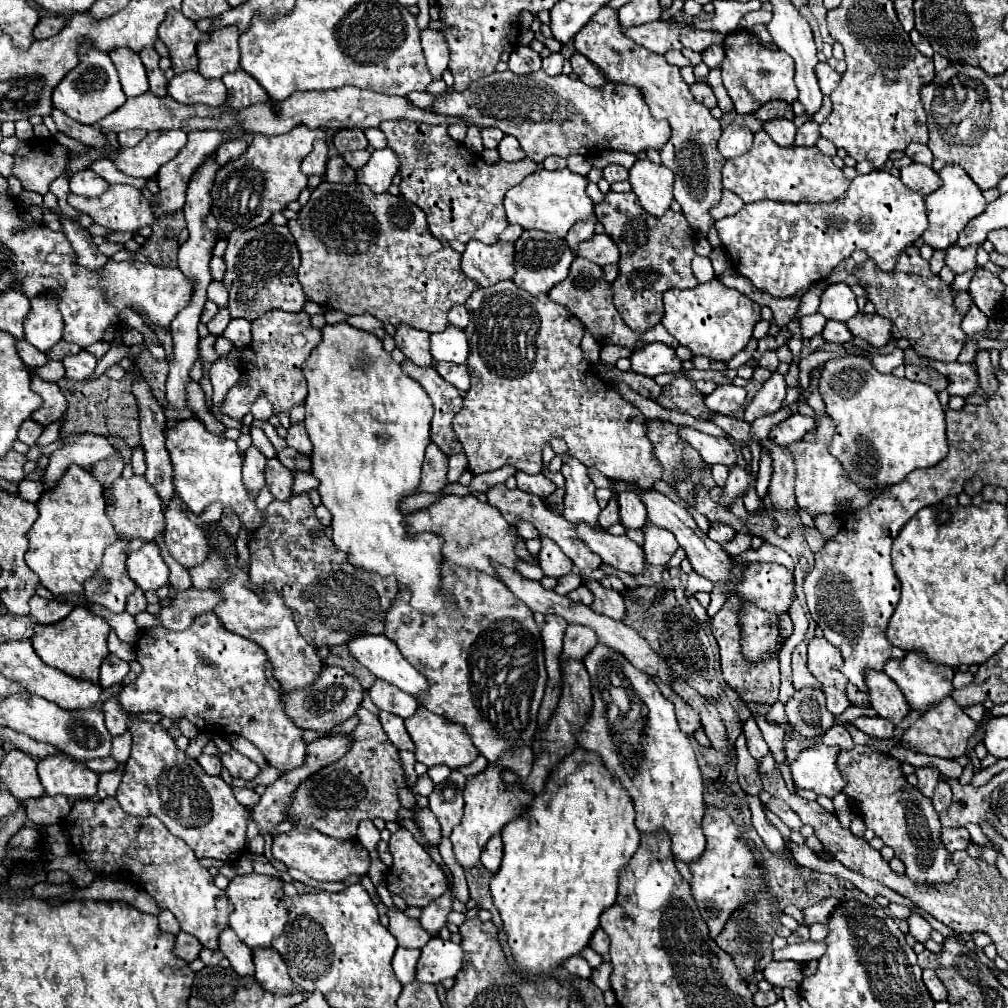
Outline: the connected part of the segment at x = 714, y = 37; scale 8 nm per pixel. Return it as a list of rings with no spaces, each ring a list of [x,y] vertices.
[[[689,28],[689,32],[681,34],[681,44],[685,48],[691,48],[693,52],[705,52],[705,48],[717,44],[723,46],[725,36],[721,36],[719,32],[693,32],[693,28]]]

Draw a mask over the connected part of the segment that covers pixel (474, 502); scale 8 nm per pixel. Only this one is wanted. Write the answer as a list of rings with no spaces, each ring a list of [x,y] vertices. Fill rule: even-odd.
[[[443,496],[429,508],[417,510],[407,516],[407,528],[411,534],[421,534],[421,532],[433,532],[445,538],[443,546],[443,556],[445,560],[463,566],[463,568],[475,568],[477,572],[485,572],[493,578],[499,580],[497,570],[493,568],[493,562],[515,568],[515,564],[521,560],[515,554],[515,544],[521,540],[519,534],[511,532],[511,526],[505,522],[501,512],[493,508],[487,502],[479,502],[475,496]]]

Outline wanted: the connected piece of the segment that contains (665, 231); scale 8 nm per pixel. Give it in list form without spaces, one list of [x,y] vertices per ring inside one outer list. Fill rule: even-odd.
[[[607,192],[605,200],[595,204],[595,214],[605,226],[605,232],[615,240],[621,250],[619,276],[613,282],[613,302],[623,320],[637,332],[645,332],[661,322],[663,316],[663,292],[669,288],[693,288],[697,278],[691,272],[693,230],[683,214],[667,210],[661,220],[653,220],[639,206],[635,192]],[[653,222],[653,226],[649,226]]]

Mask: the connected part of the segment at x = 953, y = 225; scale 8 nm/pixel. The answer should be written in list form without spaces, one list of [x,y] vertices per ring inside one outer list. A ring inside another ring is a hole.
[[[945,166],[945,168],[941,168],[939,176],[943,180],[943,186],[925,198],[929,228],[923,232],[923,240],[933,250],[945,250],[945,248],[953,246],[957,242],[959,232],[967,226],[967,222],[971,218],[979,216],[985,210],[985,206],[987,206],[979,186],[967,176],[967,172],[963,168]]]

